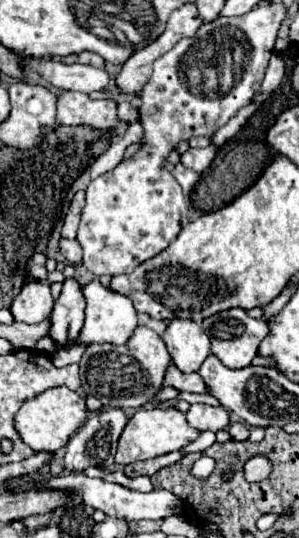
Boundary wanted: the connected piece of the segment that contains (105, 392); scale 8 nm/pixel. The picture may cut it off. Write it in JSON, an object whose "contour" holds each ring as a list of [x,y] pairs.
{"contour":[[[138,327],[134,331],[134,337],[124,343],[124,345],[88,345],[82,359],[80,359],[80,377],[82,377],[82,387],[80,393],[82,395],[92,395],[98,397],[102,401],[102,405],[106,407],[114,407],[114,409],[138,409],[142,405],[146,405],[148,401],[152,401],[158,391],[164,387],[164,375],[168,365],[172,363],[172,357],[168,357],[168,349],[164,345],[164,341],[160,339],[160,335],[156,335],[152,329],[148,327]]]}

